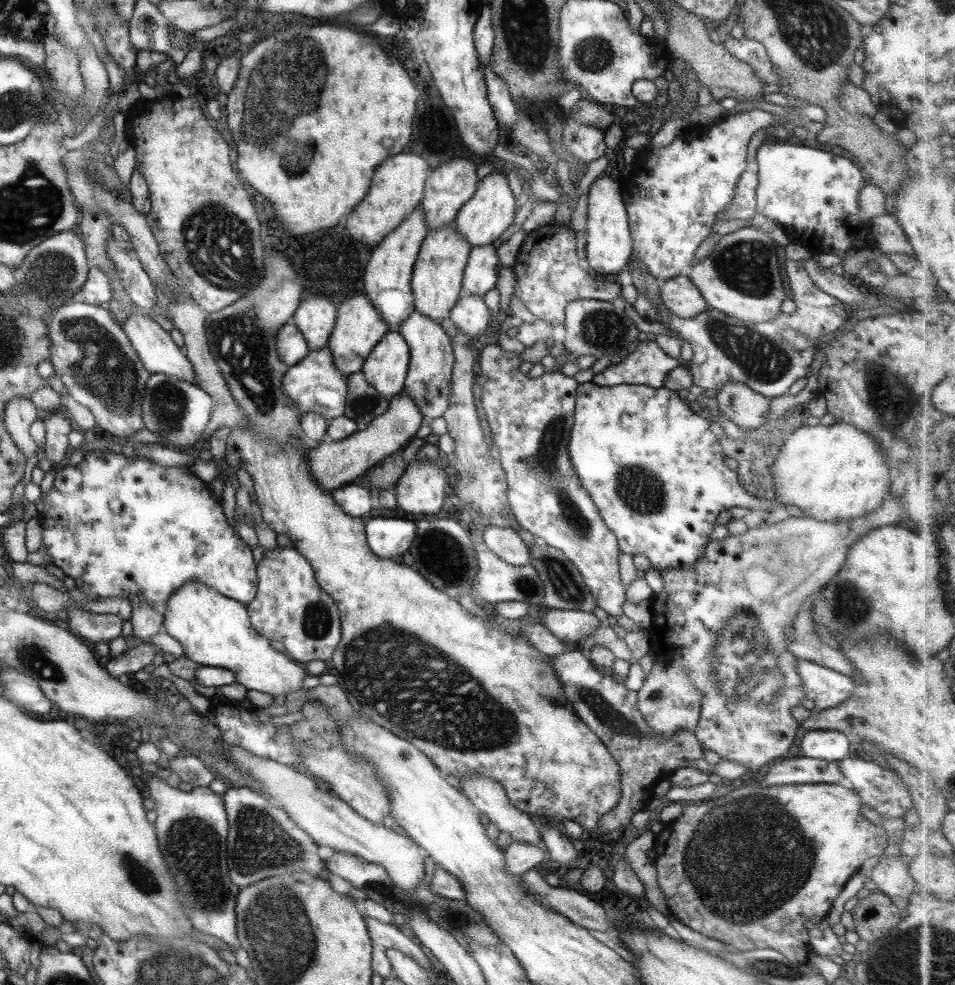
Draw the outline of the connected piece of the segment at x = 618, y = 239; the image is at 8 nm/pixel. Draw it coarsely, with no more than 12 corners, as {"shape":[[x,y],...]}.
{"shape":[[621,187],[588,188],[584,266],[600,279],[630,260]]}

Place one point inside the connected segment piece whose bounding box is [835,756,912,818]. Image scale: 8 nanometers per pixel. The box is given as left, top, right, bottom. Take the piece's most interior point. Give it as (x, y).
(880, 789)

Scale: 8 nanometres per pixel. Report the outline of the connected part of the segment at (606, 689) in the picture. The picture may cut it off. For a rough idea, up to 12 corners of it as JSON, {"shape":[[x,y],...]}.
{"shape":[[579,649],[551,655],[563,697],[617,763],[621,830],[651,787],[705,750],[693,732],[657,736],[636,692]]}

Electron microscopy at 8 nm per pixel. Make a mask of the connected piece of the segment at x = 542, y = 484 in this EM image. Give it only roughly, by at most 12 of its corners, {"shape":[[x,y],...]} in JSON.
{"shape":[[479,347],[481,408],[523,530],[620,617],[620,550],[567,442],[573,377]]}

